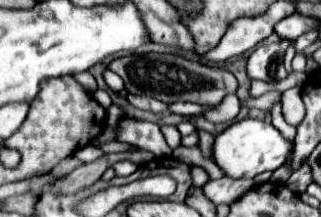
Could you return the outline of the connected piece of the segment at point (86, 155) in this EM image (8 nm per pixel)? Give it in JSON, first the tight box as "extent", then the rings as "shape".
{"extent":[74,145,104,163],"shape":[[[86,145],[86,147],[82,147],[80,151],[76,151],[74,153],[78,159],[82,159],[84,163],[88,163],[88,161],[94,161],[94,159],[100,159],[102,155],[104,155],[104,151],[100,149],[100,147],[92,147],[92,145]]]}

